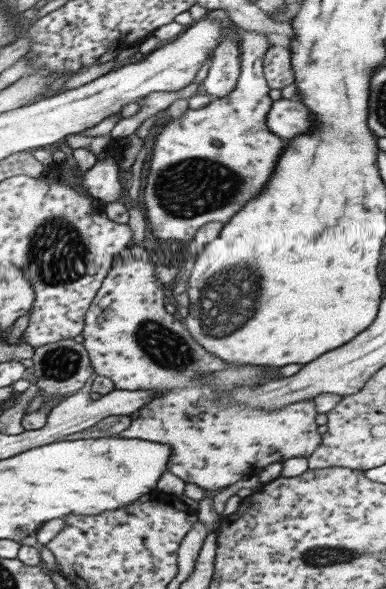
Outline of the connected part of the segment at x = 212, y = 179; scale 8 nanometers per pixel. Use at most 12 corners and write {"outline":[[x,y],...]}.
{"outline":[[239,31],[225,97],[165,119],[143,187],[174,251],[260,193],[265,127],[264,33]]}

